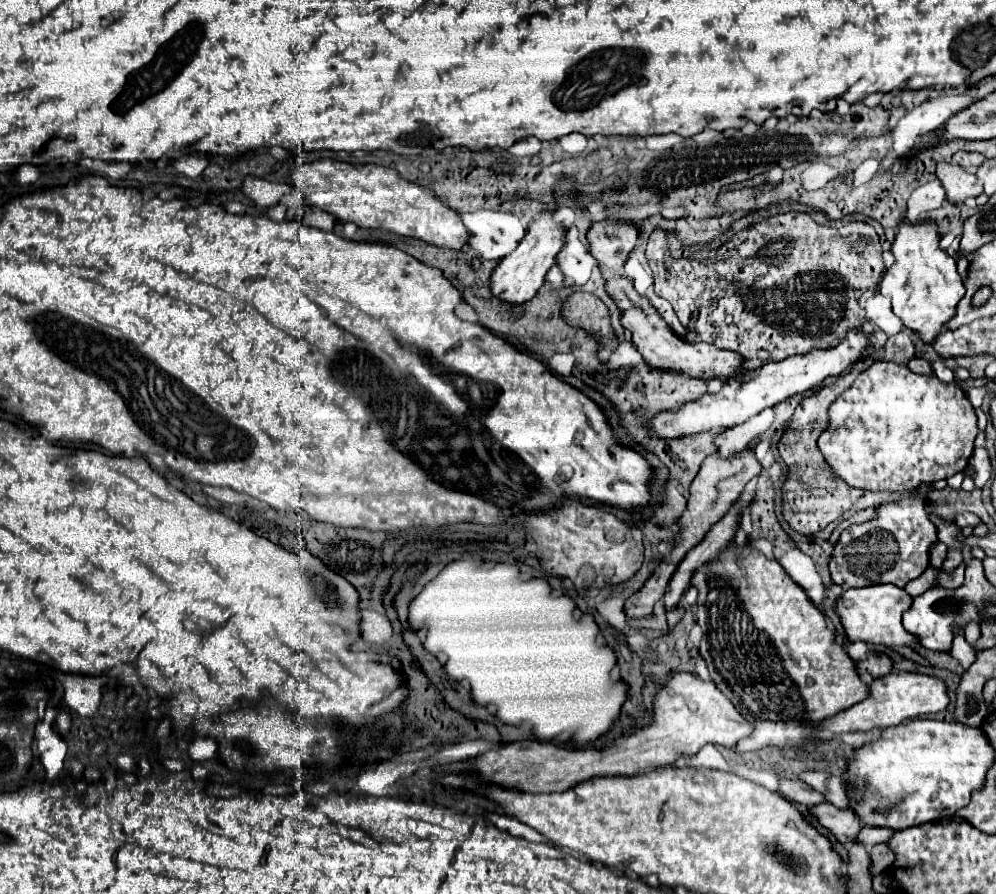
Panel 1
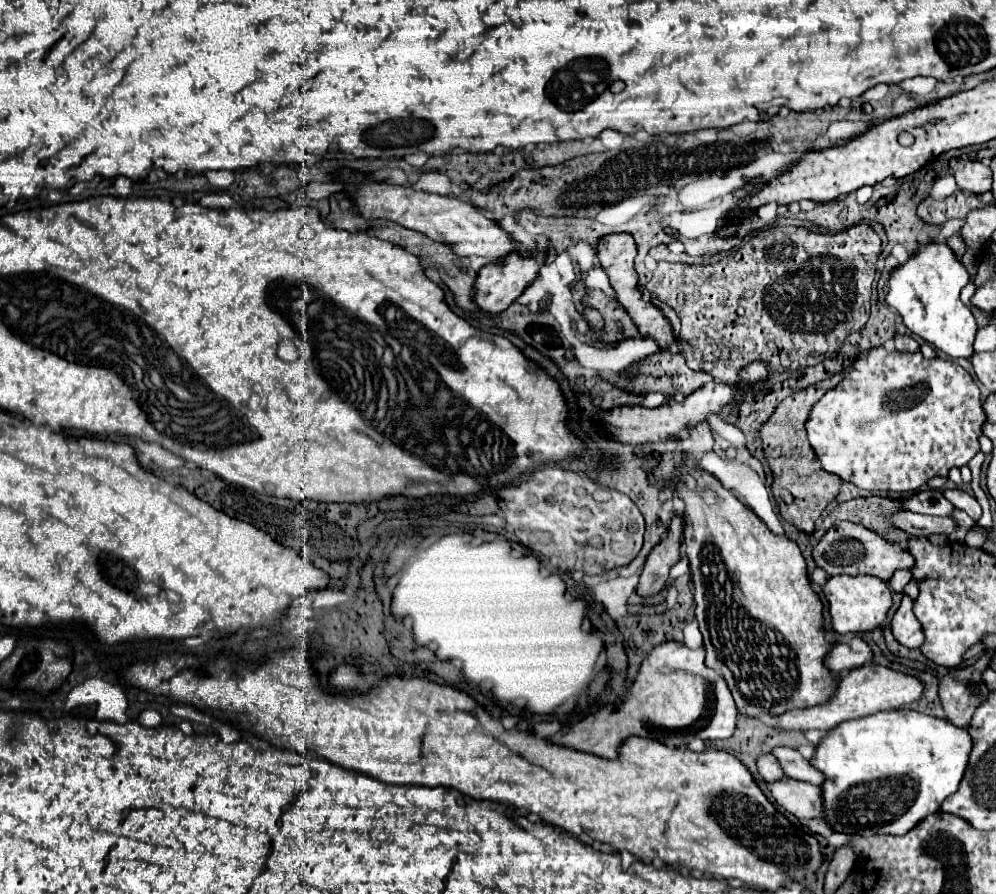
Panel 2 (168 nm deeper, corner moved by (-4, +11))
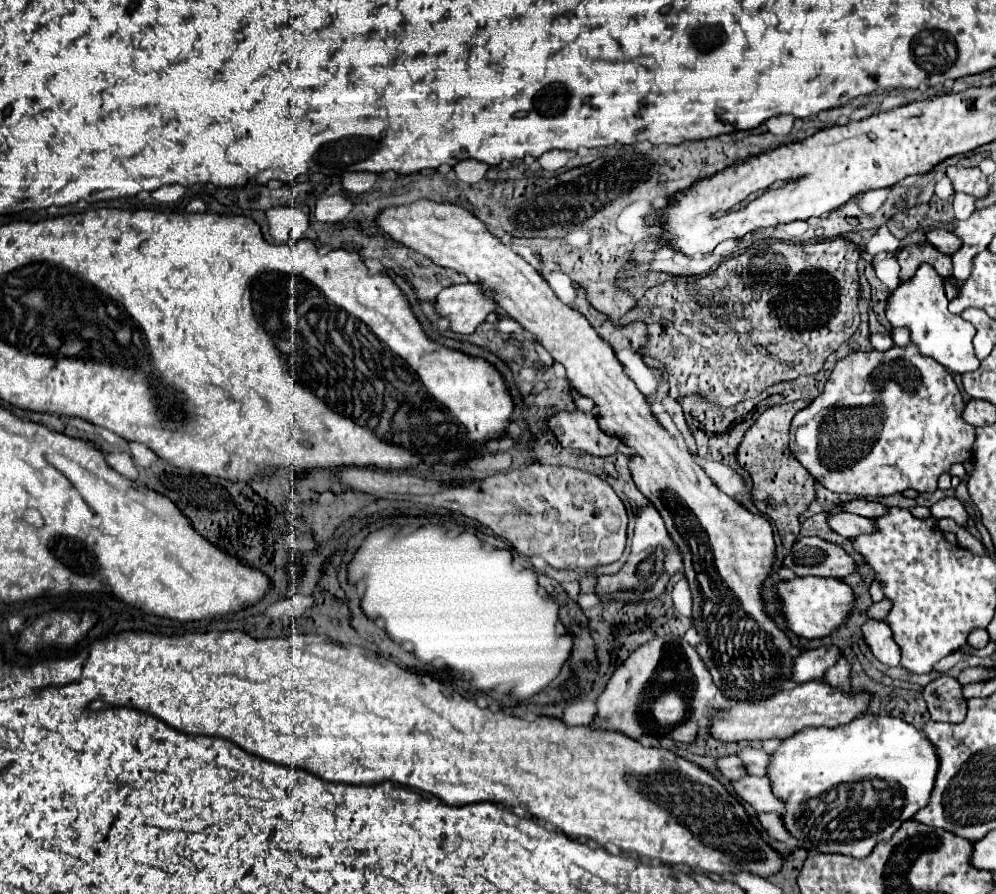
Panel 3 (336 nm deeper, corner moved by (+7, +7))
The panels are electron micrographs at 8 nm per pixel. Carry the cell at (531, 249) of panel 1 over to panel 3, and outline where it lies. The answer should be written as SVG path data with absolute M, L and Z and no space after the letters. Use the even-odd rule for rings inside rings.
M477 284L449 286L435 300L435 312L449 320L449 330L455 334L473 334L495 306L491 296L485 296Z

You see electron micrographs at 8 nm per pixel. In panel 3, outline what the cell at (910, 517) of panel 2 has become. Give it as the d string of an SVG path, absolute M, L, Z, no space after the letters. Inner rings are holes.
M835 512L827 516L827 524L833 532L837 532L843 538L853 538L859 534L869 534L875 530L875 524L869 518L857 516L857 514L847 514L847 512Z

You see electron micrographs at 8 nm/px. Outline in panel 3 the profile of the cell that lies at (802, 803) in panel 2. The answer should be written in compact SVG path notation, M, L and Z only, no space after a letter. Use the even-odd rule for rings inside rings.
M743 776L741 780L731 780L731 786L735 794L753 806L757 812L781 812L783 802L777 800L771 792L771 784L767 778L759 776Z

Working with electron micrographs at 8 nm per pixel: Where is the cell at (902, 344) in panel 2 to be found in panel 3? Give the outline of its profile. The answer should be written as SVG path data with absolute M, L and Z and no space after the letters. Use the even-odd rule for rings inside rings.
M871 334L869 342L875 350L887 350L887 348L893 346L893 340L891 340L889 334Z

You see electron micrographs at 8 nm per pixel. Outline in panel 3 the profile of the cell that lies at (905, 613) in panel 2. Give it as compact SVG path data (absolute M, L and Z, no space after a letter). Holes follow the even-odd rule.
M867 620L861 626L863 632L863 640L865 644L871 648L873 656L885 664L885 666L899 666L899 658L901 652L897 648L897 644L891 638L891 630L885 622L877 622L877 620Z

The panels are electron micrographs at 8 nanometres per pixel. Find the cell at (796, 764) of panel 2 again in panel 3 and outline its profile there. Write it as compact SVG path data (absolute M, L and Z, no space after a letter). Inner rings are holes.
M743 748L743 750L737 752L737 756L743 760L747 774L765 776L765 772L767 772L765 768L767 768L767 762L769 762L767 752L763 752L761 748Z

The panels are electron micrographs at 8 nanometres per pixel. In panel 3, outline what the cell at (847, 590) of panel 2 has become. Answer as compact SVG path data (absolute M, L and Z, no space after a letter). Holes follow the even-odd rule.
M795 576L793 580L777 582L779 612L785 618L785 624L793 634L801 638L823 638L831 634L853 608L855 596L847 584L837 578L815 578L815 576Z

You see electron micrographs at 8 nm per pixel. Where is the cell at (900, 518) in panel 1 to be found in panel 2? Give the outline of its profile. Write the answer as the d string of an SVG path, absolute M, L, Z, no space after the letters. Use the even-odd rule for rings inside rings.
M856 522L834 524L824 534L824 538L816 544L812 556L814 556L816 564L832 576L836 576L836 574L852 574L852 576L870 574L870 576L878 576L882 580L890 580L896 570L912 568L912 564L914 564L914 558L910 556L908 548L902 548L896 542L886 540L882 534L868 530Z

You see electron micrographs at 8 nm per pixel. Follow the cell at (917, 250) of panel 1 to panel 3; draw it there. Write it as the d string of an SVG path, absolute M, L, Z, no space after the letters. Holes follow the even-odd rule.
M923 264L911 280L901 282L901 286L889 294L887 320L891 322L893 328L911 330L911 342L921 350L921 356L937 360L941 366L955 374L975 372L979 368L979 360L971 344L975 328L961 316L951 314L947 310L947 304L949 300L943 290L943 278L933 268L929 268L929 264Z

